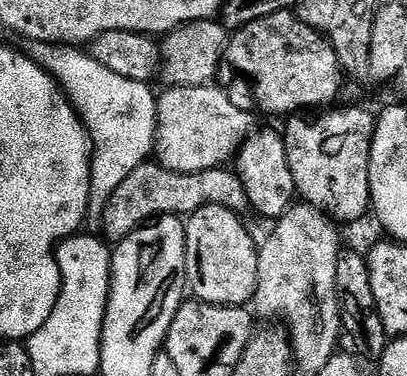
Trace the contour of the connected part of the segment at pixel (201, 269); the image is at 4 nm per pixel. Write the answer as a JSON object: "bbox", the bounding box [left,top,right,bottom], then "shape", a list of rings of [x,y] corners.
{"bbox":[185,205,259,307],"shape":[[[204,205],[199,211],[188,214],[185,221],[185,238],[187,239],[186,258],[197,264],[197,293],[202,302],[210,305],[235,305],[245,307],[257,296],[259,279],[258,242],[253,242],[249,229],[244,225],[242,214],[218,205]]]}

